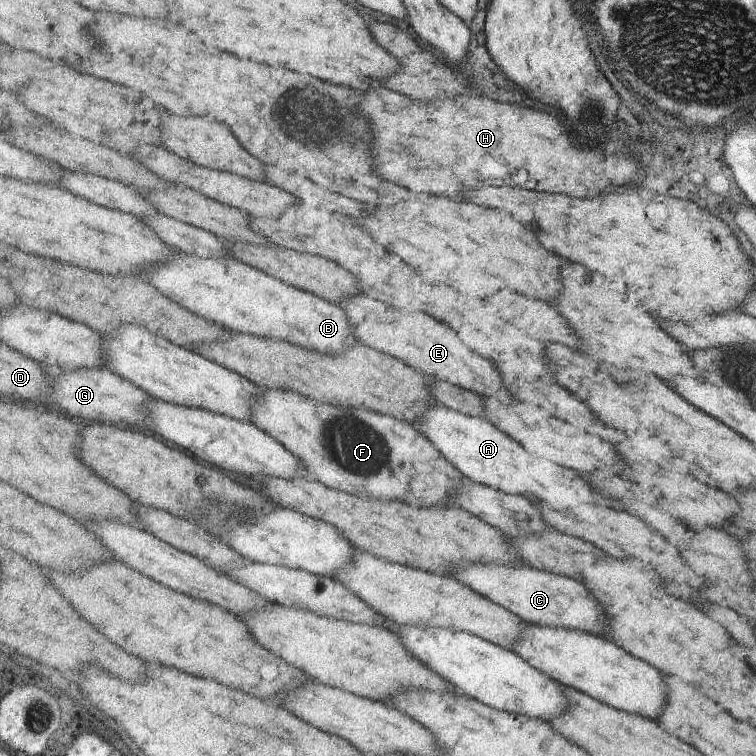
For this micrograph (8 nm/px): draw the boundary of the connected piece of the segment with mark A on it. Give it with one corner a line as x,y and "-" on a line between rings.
437,404
424,414
421,426
417,428
469,480
492,486
495,490
502,490
507,494
523,495
528,499
531,496
531,476
523,472
517,474
513,460
541,460
542,457
527,452
519,442
515,442
511,436
501,432
488,420
473,418
446,405

